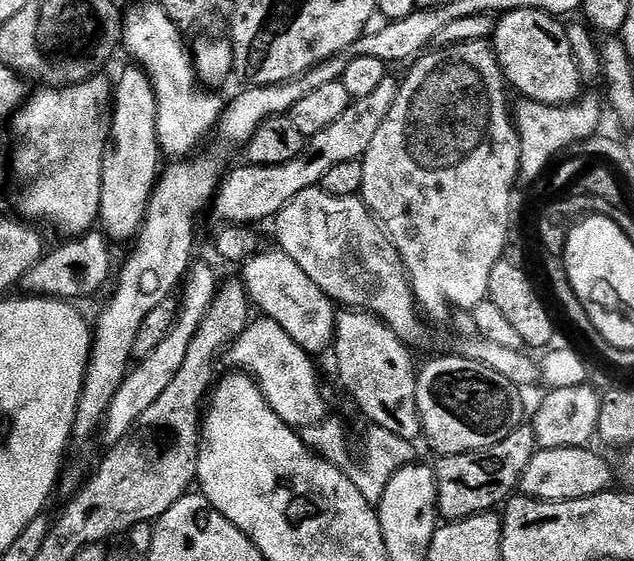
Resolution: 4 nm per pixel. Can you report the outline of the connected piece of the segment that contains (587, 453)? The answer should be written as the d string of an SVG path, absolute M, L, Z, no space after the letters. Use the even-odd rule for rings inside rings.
M585 447L583 449L541 449L537 448L532 458L530 459L528 466L525 467L524 473L520 476L519 492L526 497L533 497L536 501L573 501L574 499L586 499L587 497L593 497L599 493L605 492L609 488L608 485L612 481L612 469L599 457L596 453L591 453L591 448Z

